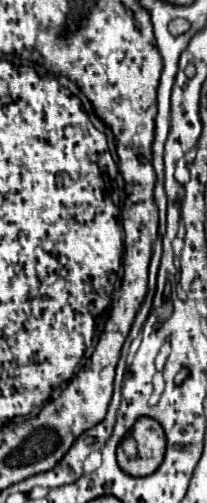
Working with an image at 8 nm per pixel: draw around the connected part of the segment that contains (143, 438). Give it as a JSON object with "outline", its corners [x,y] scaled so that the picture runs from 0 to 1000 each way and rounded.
{"outline":[[[671,829],[633,853],[633,869],[662,877],[662,909],[623,913],[585,893],[565,897],[565,917],[594,936],[643,948],[729,944],[787,917],[797,905],[797,857],[729,829]]]}

